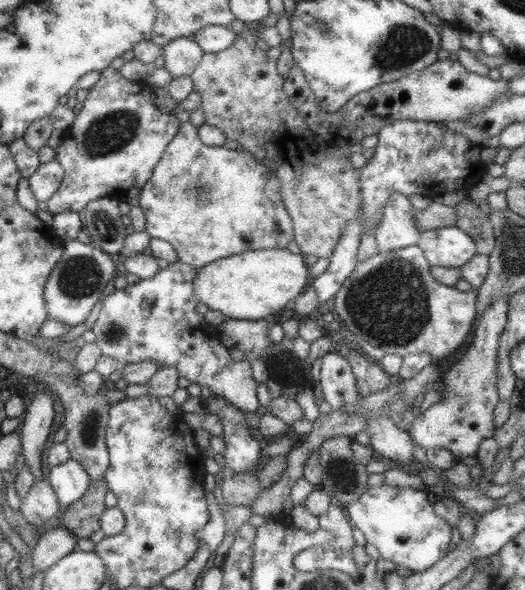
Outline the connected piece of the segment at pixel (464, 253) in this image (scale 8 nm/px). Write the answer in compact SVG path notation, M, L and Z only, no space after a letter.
M456 226L421 231L415 244L422 250L430 266L459 268L476 254L470 235Z

